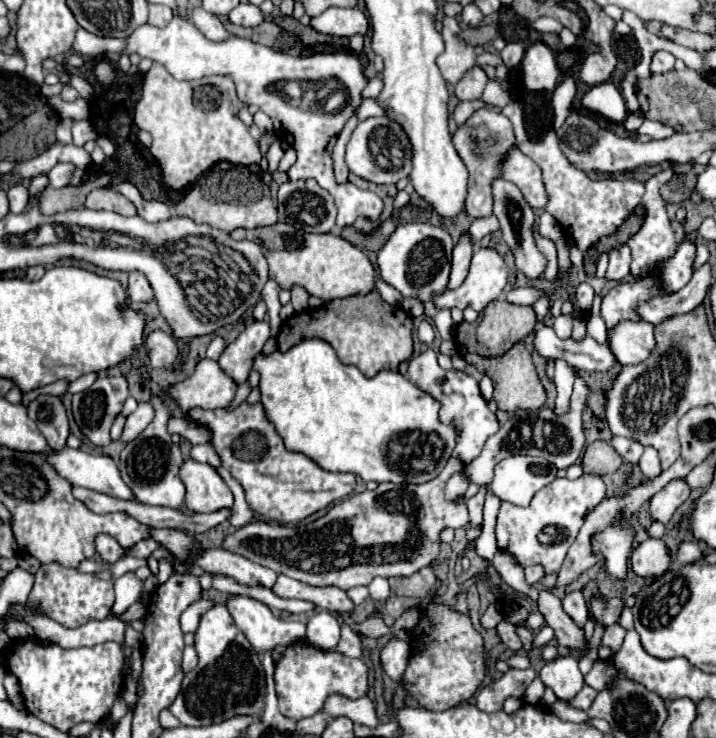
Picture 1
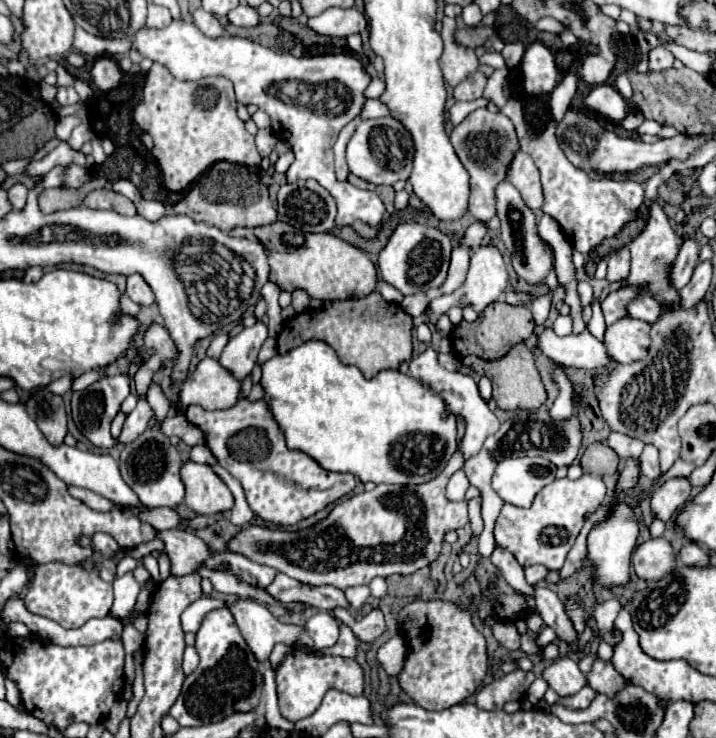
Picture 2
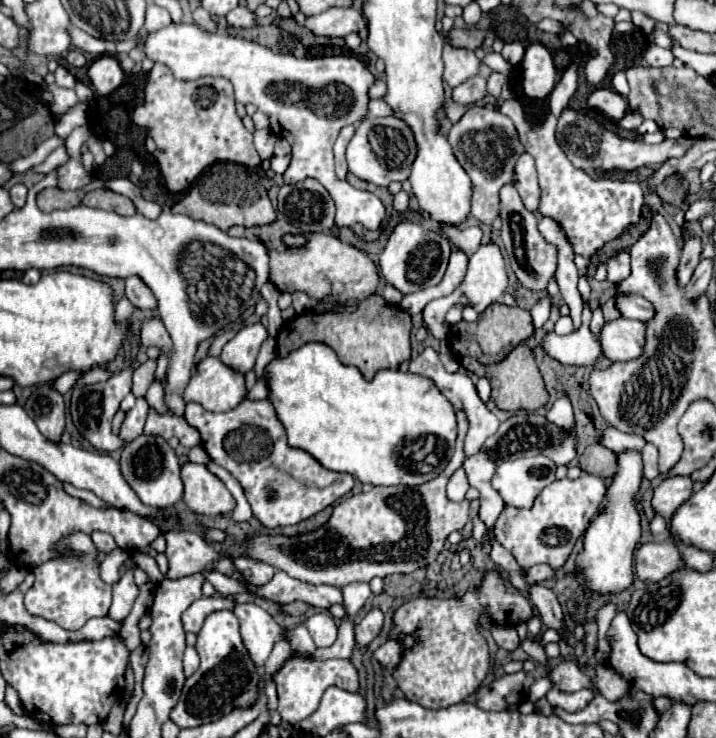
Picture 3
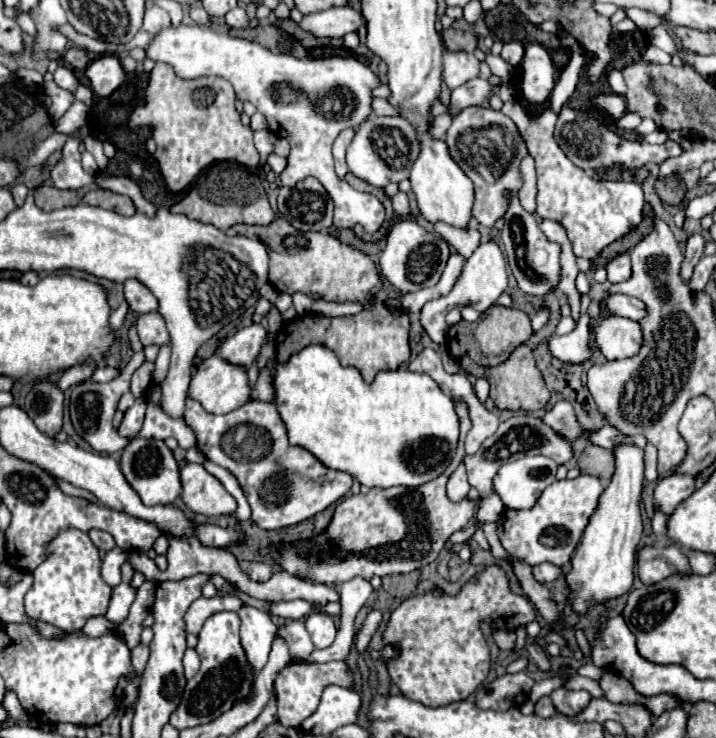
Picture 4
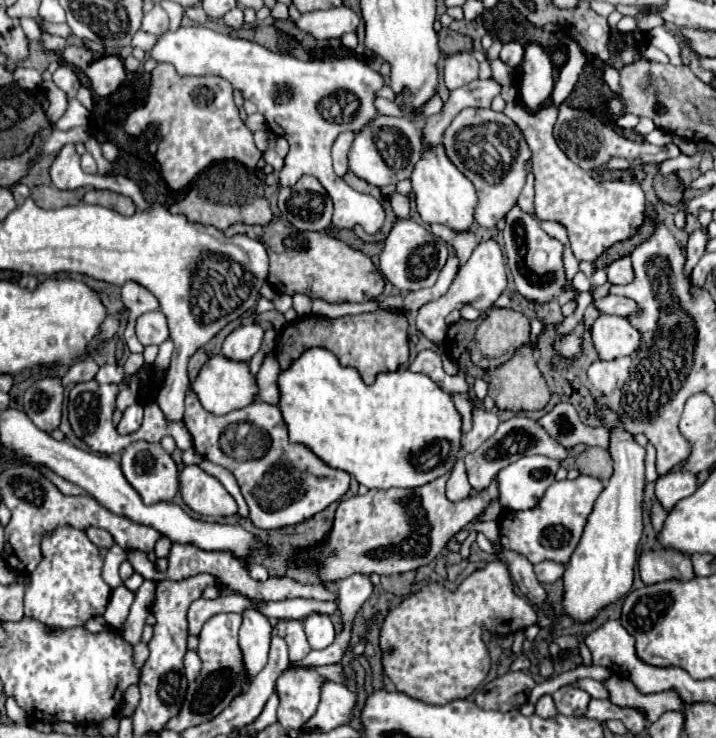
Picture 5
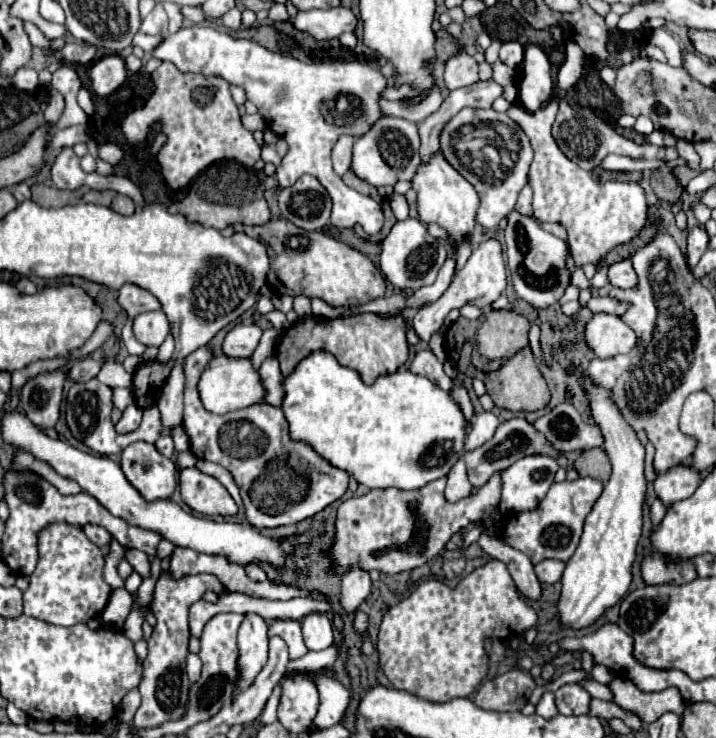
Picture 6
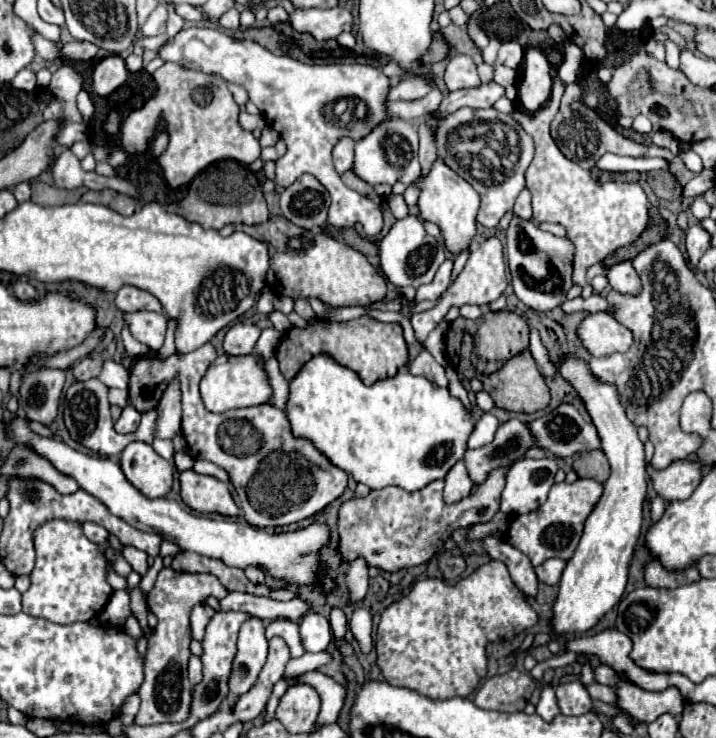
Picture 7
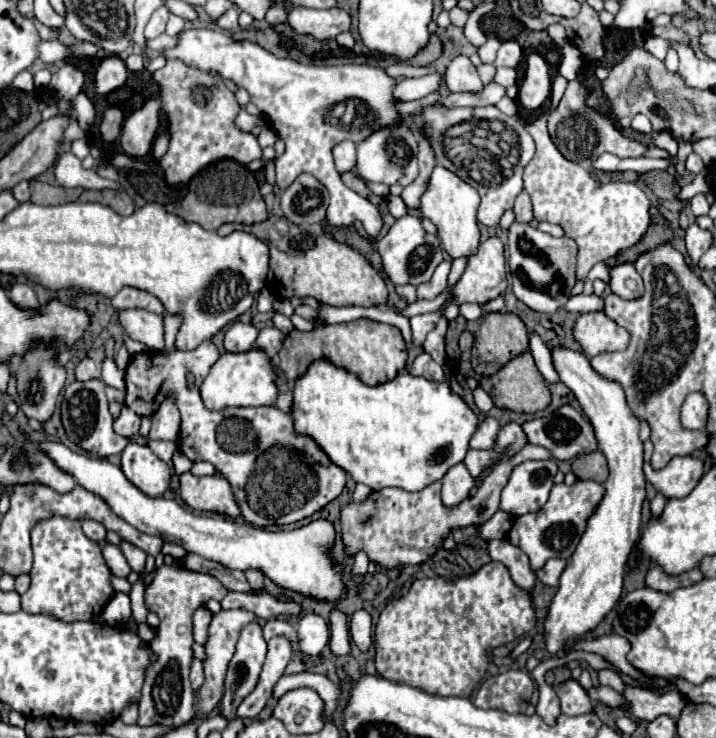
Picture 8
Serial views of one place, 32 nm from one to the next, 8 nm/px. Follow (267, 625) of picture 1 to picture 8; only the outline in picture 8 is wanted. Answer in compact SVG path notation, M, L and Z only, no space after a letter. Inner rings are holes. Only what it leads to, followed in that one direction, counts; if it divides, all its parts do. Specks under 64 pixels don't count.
M258 622L248 624L236 644L236 652L228 662L224 678L224 696L220 702L220 714L226 720L236 718L236 710L242 700L258 684L258 676L266 656L266 642L262 638L262 628Z

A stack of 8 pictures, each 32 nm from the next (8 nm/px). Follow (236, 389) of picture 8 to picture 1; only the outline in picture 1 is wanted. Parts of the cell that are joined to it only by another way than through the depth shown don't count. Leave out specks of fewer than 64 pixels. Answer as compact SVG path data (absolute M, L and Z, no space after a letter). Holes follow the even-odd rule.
M204 358L196 366L196 372L178 382L170 394L176 398L182 412L188 412L196 406L204 410L216 410L230 406L236 388L236 382L218 366L216 360Z

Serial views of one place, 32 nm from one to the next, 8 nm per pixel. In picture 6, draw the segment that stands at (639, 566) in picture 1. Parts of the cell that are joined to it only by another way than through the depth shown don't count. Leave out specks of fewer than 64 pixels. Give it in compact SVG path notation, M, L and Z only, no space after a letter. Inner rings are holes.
M654 552L652 556L644 558L642 562L642 578L646 584L656 586L656 584L686 584L698 578L694 564L682 562L682 564L668 564L664 558Z

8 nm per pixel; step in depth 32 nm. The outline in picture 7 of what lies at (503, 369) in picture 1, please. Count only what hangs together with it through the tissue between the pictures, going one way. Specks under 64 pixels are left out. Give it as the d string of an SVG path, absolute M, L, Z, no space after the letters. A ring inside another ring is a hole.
M464 336L462 358L460 358L460 364L458 364L458 372L462 372L464 376L476 376L482 382L484 390L492 396L492 400L498 408L512 410L512 412L538 412L538 410L544 410L550 404L550 392L548 392L546 380L540 374L530 350L524 350L524 352L520 352L520 356L514 356L512 360L508 360L498 372L494 372L490 376L482 376L482 374L476 374L472 364L470 364L468 346L470 346L470 336Z

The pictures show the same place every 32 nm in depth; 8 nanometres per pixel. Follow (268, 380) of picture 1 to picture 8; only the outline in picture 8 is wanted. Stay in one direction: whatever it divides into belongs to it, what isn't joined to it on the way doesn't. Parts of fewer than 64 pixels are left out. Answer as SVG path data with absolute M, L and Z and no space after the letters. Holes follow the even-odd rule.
M318 360L294 386L294 428L300 434L312 436L328 458L352 476L354 482L362 482L372 490L390 486L410 492L424 490L432 482L438 482L448 468L464 460L468 442L478 428L478 416L462 400L462 396L452 392L446 368L444 374L446 382L432 382L402 370L392 382L366 386L348 370L336 368L328 360Z

